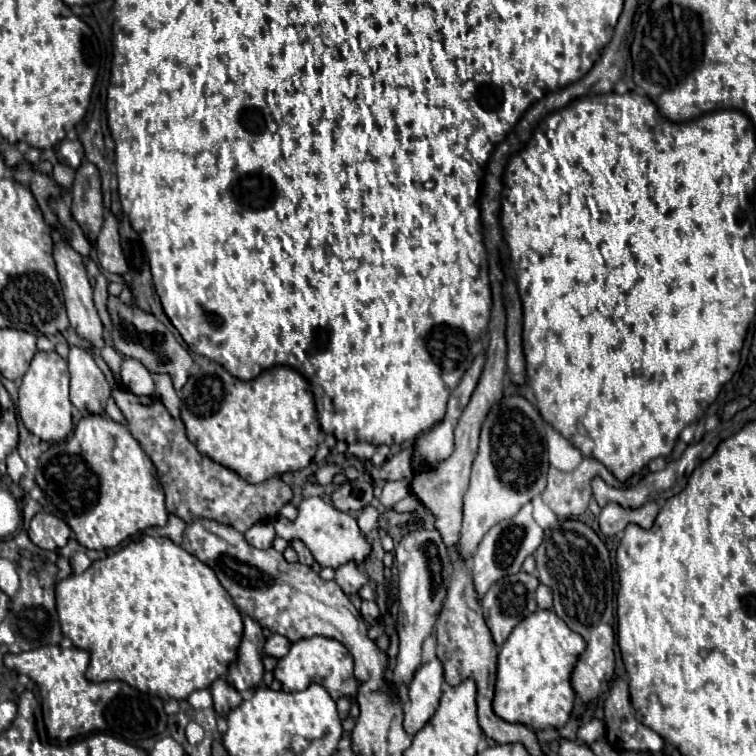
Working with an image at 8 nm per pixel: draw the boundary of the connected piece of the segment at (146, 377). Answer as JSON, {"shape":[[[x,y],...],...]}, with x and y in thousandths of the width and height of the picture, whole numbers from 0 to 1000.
{"shape":[[[167,474],[161,479],[161,511],[169,513],[172,519],[177,519],[180,524],[201,524],[204,521],[201,497],[185,476]]]}

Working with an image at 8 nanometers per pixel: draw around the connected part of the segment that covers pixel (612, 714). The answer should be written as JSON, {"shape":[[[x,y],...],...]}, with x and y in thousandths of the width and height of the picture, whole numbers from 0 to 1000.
{"shape":[[[828,899],[810,905],[807,921],[799,931],[804,981],[815,992],[839,992],[852,997],[868,997],[876,992],[876,976],[857,960],[841,952],[841,942],[833,931]]]}

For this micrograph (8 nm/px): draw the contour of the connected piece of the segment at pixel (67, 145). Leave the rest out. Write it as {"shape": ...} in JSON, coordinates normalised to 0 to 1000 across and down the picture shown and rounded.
{"shape":[[[87,183],[77,193],[77,204],[79,204],[79,212],[85,212],[85,217],[103,222],[108,209],[111,209],[111,193],[106,185],[90,185]]]}

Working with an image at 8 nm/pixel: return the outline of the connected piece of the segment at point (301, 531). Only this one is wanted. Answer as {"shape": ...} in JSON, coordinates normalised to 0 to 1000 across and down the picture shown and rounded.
{"shape":[[[402,659],[399,667],[394,669],[394,685],[389,690],[381,690],[376,685],[365,685],[362,701],[368,709],[373,709],[381,717],[389,712],[397,712],[410,725],[415,741],[426,751],[442,751],[444,754],[447,749],[460,746],[460,743],[474,746],[492,733],[492,722],[484,714],[484,709],[479,706],[479,701],[474,698],[471,685],[444,675],[439,667],[429,664],[426,659]]]}

